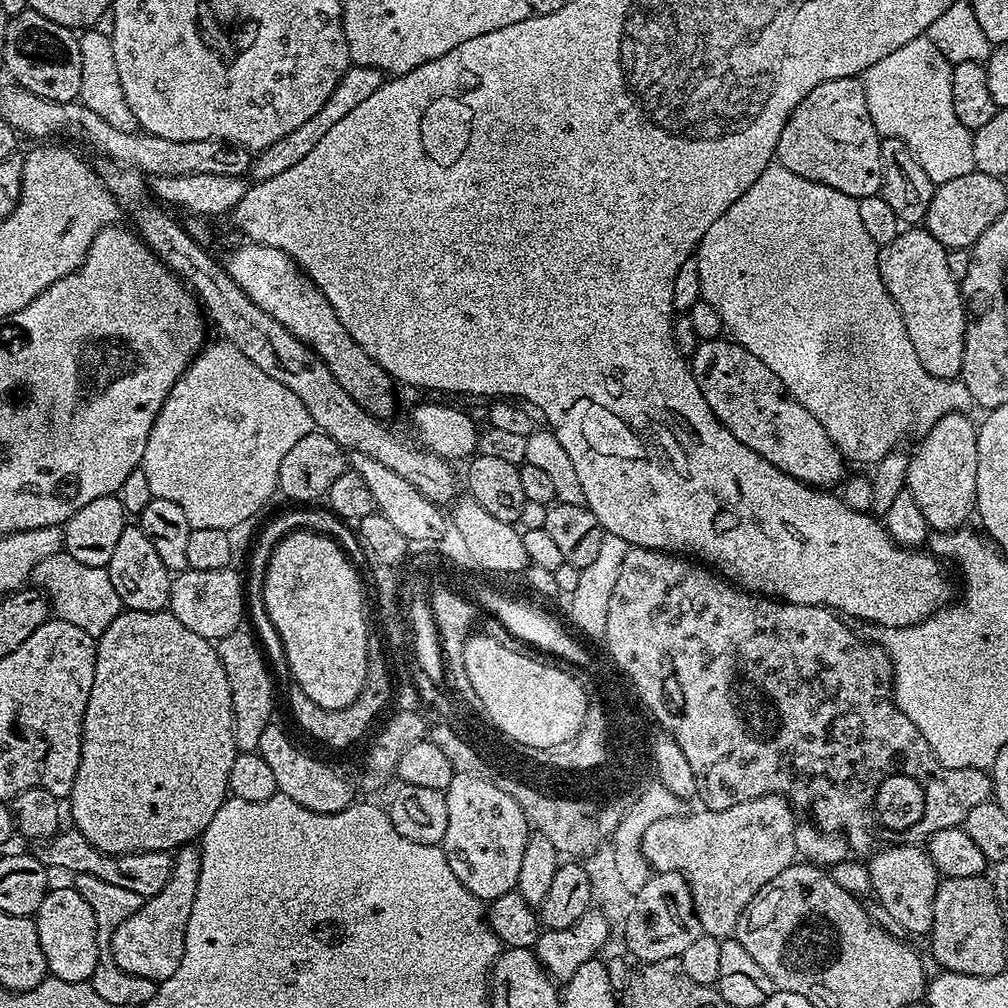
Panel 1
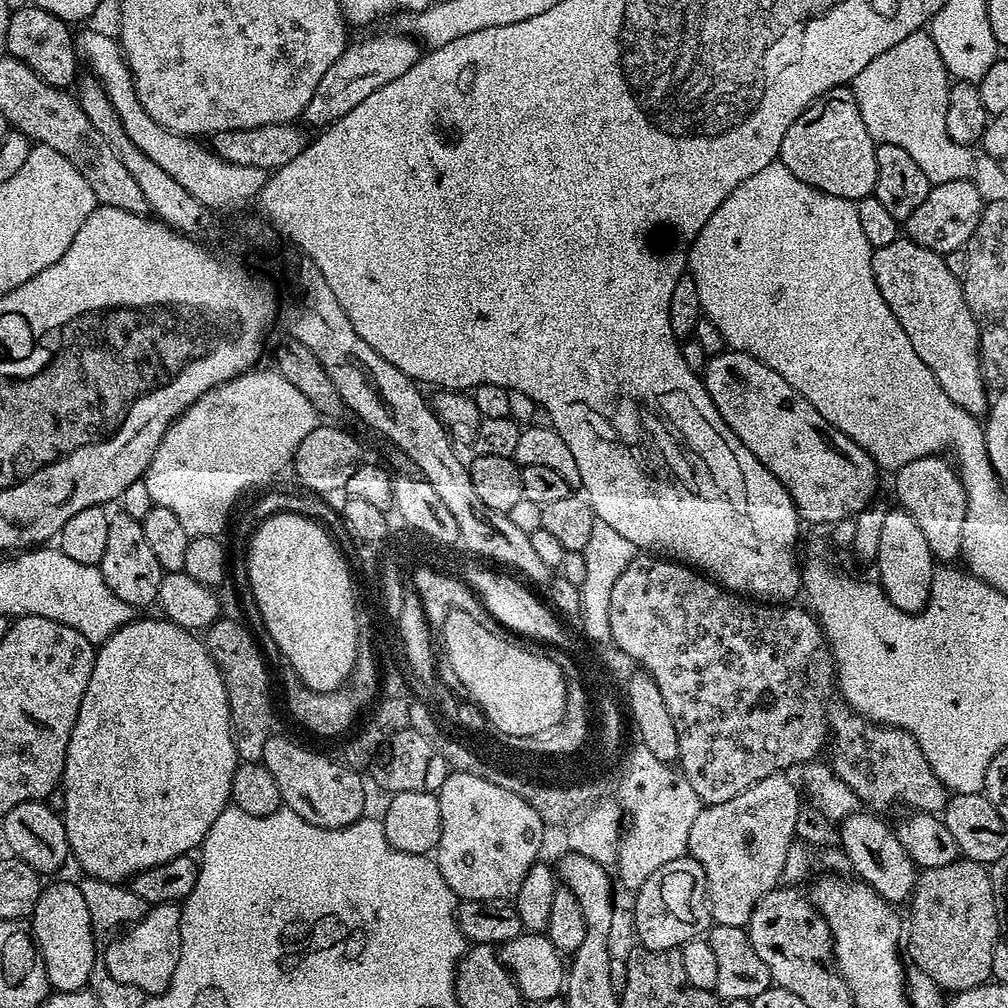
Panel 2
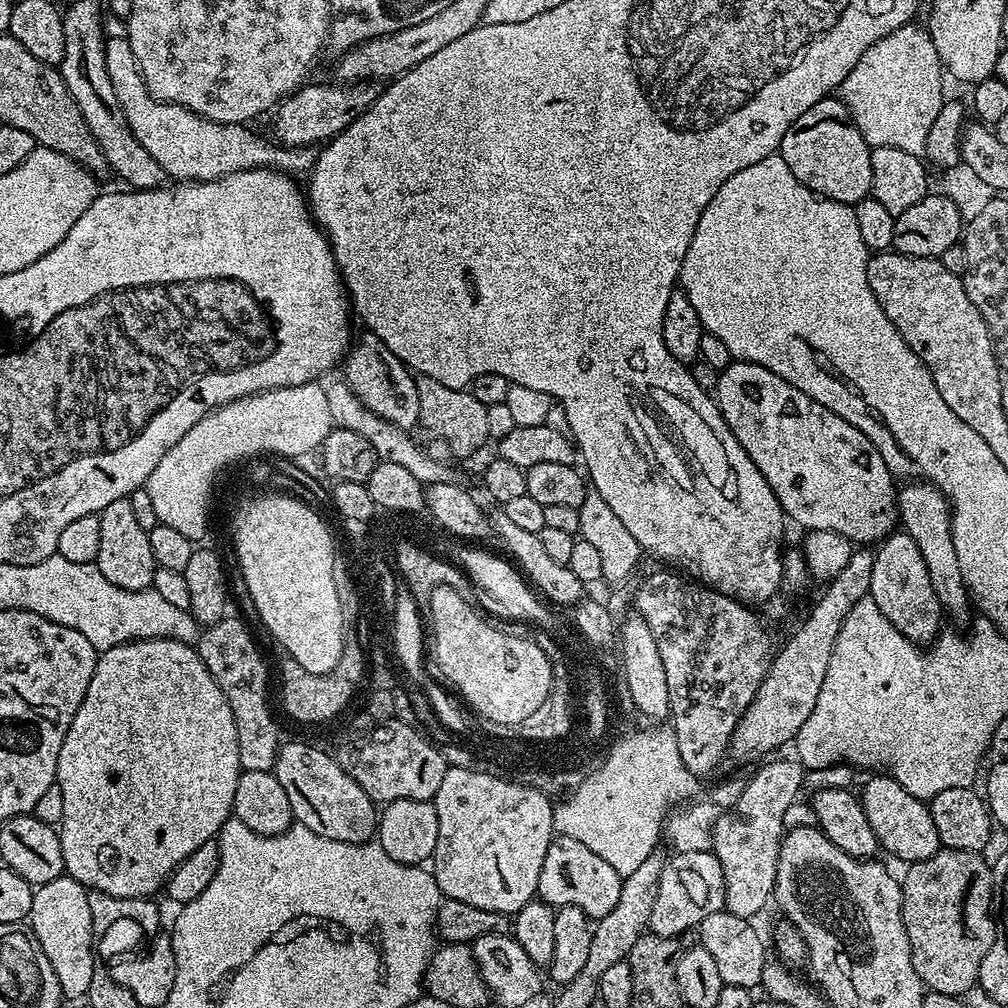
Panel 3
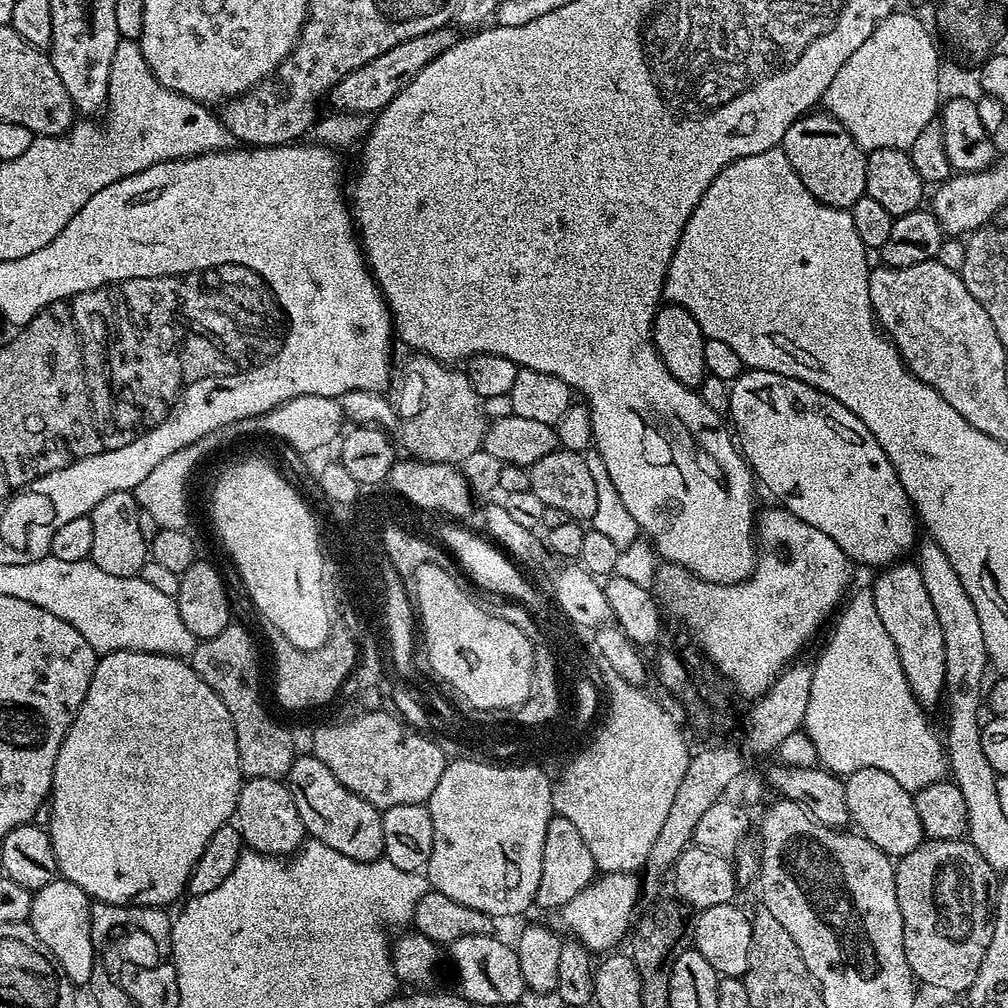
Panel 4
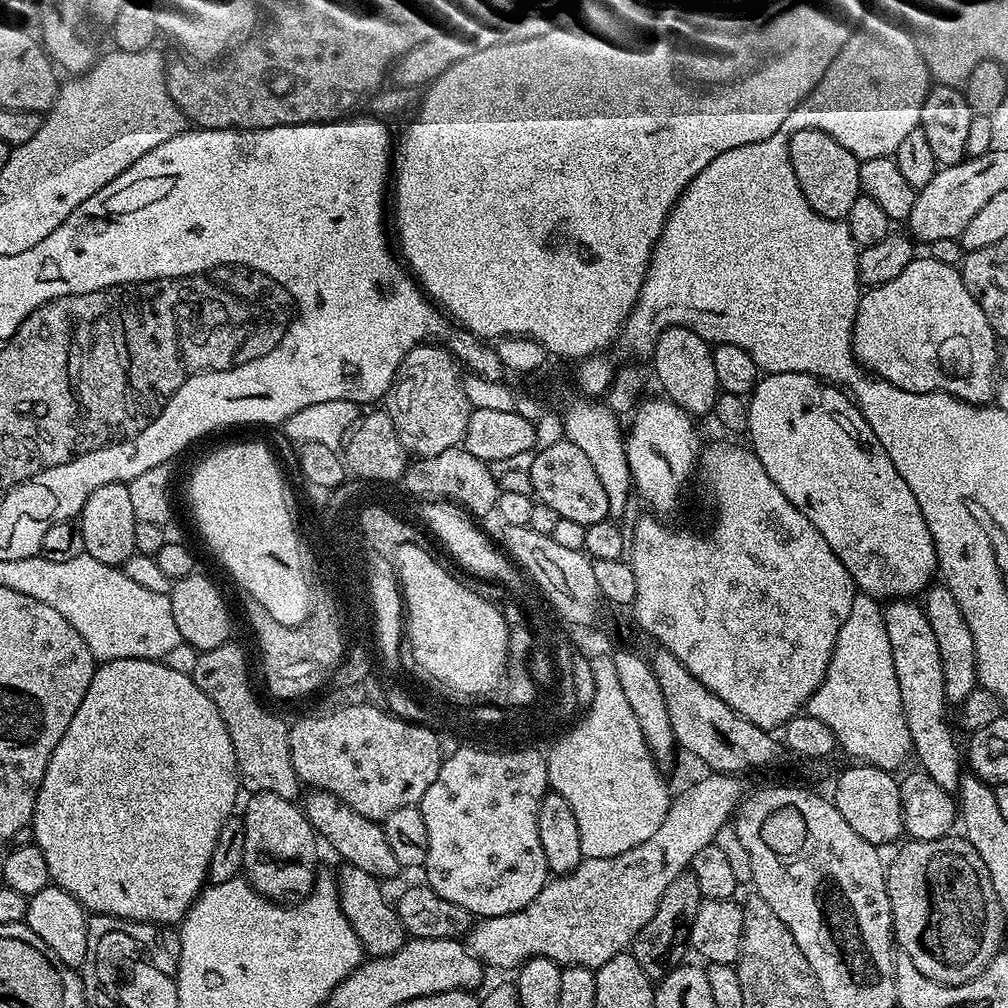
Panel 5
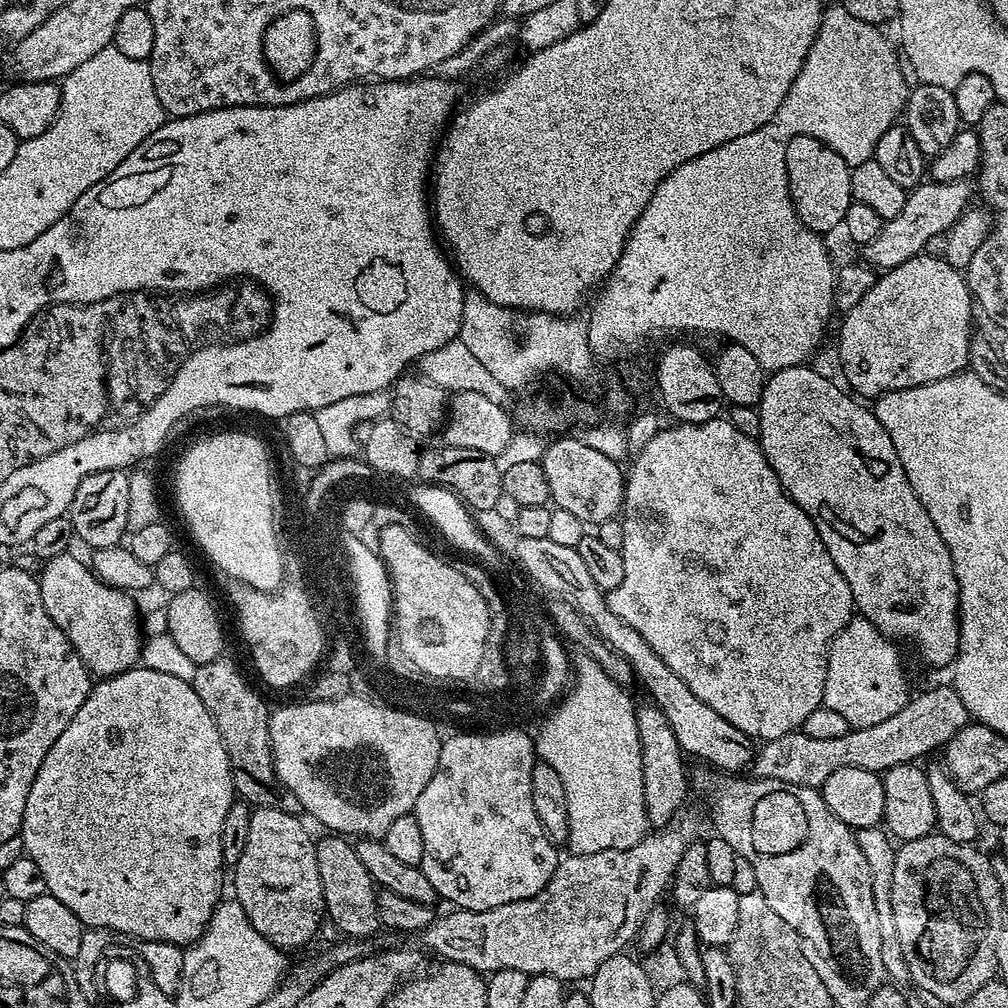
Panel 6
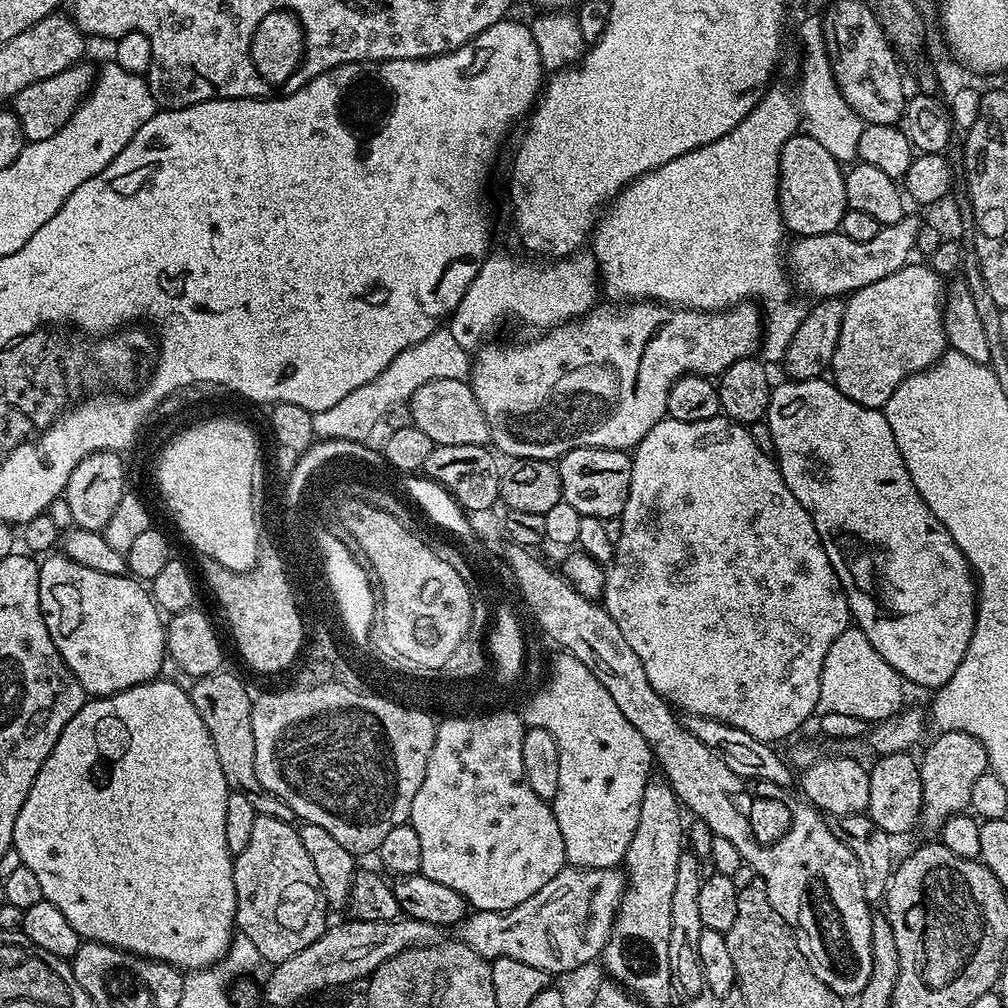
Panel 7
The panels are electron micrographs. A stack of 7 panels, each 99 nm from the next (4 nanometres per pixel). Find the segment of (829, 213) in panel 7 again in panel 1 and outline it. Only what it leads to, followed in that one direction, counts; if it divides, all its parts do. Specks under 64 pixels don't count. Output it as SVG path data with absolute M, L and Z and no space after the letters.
M855 76L834 78L814 86L790 114L775 159L812 184L842 190L853 198L875 196L882 182L881 139L868 113L863 83Z

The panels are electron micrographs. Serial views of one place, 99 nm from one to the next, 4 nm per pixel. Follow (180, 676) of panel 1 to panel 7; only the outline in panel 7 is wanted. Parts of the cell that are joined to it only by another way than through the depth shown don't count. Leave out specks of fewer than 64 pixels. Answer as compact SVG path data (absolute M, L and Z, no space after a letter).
M153 679L147 684L124 689L112 696L89 699L82 710L78 710L78 714L66 722L66 730L62 730L58 742L54 742L54 750L50 750L46 762L42 762L26 802L22 802L22 810L18 810L12 847L15 855L20 855L19 863L34 870L42 886L44 899L54 902L54 906L66 914L66 922L74 926L81 941L111 944L113 948L133 957L164 960L181 970L211 968L223 960L234 938L236 919L236 895L232 877L234 853L226 846L226 802L229 791L226 774L222 774L222 765L218 763L218 754L214 750L214 742L210 742L206 722L198 718L198 710L194 710L194 702L188 697L187 691L166 679Z

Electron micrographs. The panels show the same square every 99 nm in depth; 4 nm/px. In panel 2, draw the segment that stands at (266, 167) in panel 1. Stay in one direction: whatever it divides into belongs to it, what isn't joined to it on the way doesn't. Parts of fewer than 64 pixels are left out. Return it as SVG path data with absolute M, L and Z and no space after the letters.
M395 34L396 36L372 36L369 40L360 40L349 43L348 47L326 70L326 75L322 82L318 82L314 90L314 98L306 106L302 120L305 125L313 124L316 130L323 130L329 124L333 124L342 114L350 114L358 102L370 98L374 90L382 90L386 82L394 82L394 78L399 78L418 62L422 55L422 48L411 35Z

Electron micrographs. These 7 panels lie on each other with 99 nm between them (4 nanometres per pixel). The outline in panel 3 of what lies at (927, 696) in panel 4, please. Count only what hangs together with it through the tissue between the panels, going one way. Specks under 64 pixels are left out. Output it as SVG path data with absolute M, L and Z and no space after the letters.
M894 530L879 541L875 553L868 596L878 606L878 610L886 614L894 630L898 630L915 644L931 644L942 631L942 609L934 594L934 586L930 586L930 573L926 570L926 561L922 559L914 538L910 538L906 531Z

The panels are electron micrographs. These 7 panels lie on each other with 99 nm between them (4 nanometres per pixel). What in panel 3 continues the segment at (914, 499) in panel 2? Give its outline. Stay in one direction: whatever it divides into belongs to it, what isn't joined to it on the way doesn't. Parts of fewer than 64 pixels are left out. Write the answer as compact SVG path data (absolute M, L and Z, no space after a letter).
M913 479L899 489L896 494L896 511L898 524L903 531L914 538L922 559L926 561L926 570L930 573L930 586L934 586L934 594L938 598L941 609L958 619L967 621L970 597L968 588L962 578L962 570L958 563L958 554L954 550L954 534L952 533L952 506L942 494L942 490L927 480Z

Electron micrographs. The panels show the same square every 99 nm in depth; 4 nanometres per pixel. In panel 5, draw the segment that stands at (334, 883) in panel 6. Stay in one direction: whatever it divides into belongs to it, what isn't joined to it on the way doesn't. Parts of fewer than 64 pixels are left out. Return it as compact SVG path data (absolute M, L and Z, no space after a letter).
M341 863L340 873L335 873L336 893L340 899L342 914L346 914L346 922L358 934L358 942L369 957L389 956L404 945L406 933L398 918L395 907L384 897L381 881L366 874L366 870L358 870L358 866Z

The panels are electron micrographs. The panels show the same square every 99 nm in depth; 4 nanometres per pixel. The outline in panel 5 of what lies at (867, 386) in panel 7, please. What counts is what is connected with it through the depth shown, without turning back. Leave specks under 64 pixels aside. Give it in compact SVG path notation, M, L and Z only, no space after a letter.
M920 258L912 259L906 266L906 270L902 270L902 274L898 274L898 278L890 278L890 282L871 285L871 287L861 295L855 313L850 320L851 355L855 357L871 375L890 382L894 386L898 386L898 390L906 390L914 394L948 392L952 396L957 396L960 400L967 400L970 404L978 404L981 406L991 405L993 403L992 391L994 390L994 382L998 375L998 337L996 331L990 326L990 322L986 322L986 314L982 310L980 303L972 297L970 290L966 290L966 282L959 267L943 264L931 258L923 259L924 260L920 260Z

